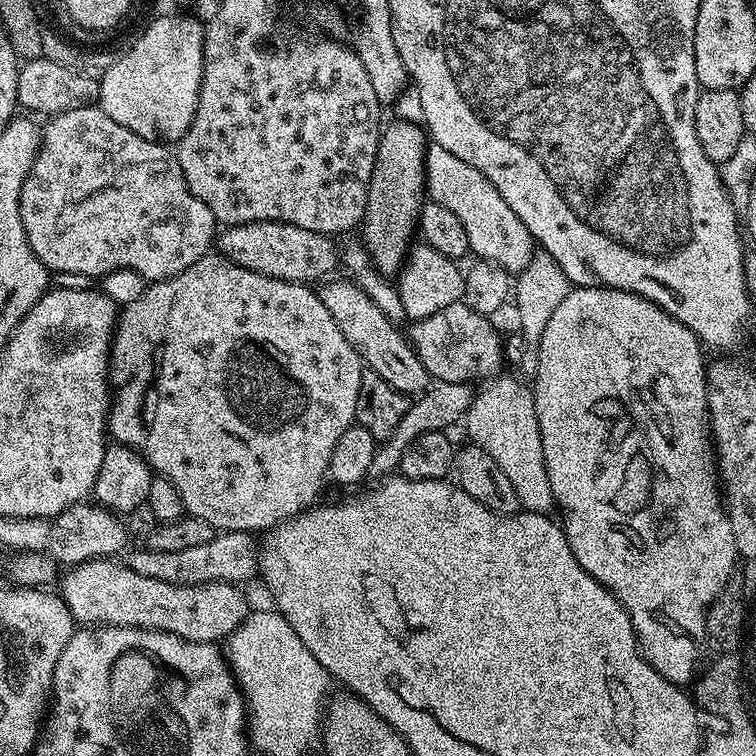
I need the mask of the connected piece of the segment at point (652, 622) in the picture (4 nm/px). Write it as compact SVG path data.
M576 286L566 294L566 298L562 298L558 310L554 310L550 322L546 322L546 330L542 330L542 338L536 352L534 377L538 430L542 434L546 474L550 474L550 490L554 490L556 508L564 515L562 527L570 542L570 550L574 550L574 558L578 558L582 570L594 577L624 607L636 632L636 643L640 645L644 659L671 684L681 686L687 685L686 682L692 675L691 680L697 675L696 667L700 664L700 655L703 654L704 648L706 649L704 617L708 614L708 607L726 586L737 567L736 560L738 561L734 530L722 499L722 484L718 479L718 457L710 435L708 377L703 351L705 352L705 349L698 337L654 302L617 288Z

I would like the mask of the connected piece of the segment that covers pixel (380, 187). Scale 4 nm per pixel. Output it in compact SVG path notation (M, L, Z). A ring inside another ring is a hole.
M395 122L383 129L380 145L376 151L376 165L372 171L372 181L368 183L368 205L364 211L362 243L368 249L368 257L380 273L389 278L395 277L408 253L413 247L420 223L420 212L426 203L426 132L416 122Z

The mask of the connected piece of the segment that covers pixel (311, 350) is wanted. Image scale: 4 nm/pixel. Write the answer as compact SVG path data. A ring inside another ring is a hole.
M209 254L203 256L198 262L194 262L194 266L182 270L182 274L172 276L168 280L158 280L149 283L147 287L145 287L142 295L134 298L134 302L123 305L122 311L119 313L116 321L116 331L109 347L108 378L114 393L106 416L107 431L117 443L135 448L136 451L140 452L141 456L148 461L149 467L152 468L157 475L166 477L166 479L175 486L175 489L178 490L179 496L183 500L185 511L191 517L205 521L217 531L260 534L267 529L275 528L278 524L283 524L286 520L292 519L292 517L297 516L299 512L304 511L305 508L313 507L318 500L316 495L319 494L320 487L323 486L324 480L326 481L326 477L328 476L330 454L334 454L334 445L337 444L338 438L342 438L342 434L346 434L346 430L352 427L356 419L358 386L364 373L362 361L358 353L354 350L354 346L350 346L350 342L342 334L342 330L338 330L334 318L330 318L330 310L326 310L326 306L322 306L319 295L317 295L315 291L311 292L308 288L311 287L309 287L307 283L279 280L278 278L263 276L254 270L246 270L242 266L238 266L234 262L224 259L224 257L219 254Z

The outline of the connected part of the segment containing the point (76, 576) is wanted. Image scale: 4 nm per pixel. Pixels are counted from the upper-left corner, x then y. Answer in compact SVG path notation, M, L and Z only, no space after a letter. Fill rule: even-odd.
M112 558L85 560L69 567L65 576L63 573L58 592L77 625L146 628L169 632L195 644L211 644L230 637L250 613L247 598L235 584L171 584L134 574L127 563L115 562Z

